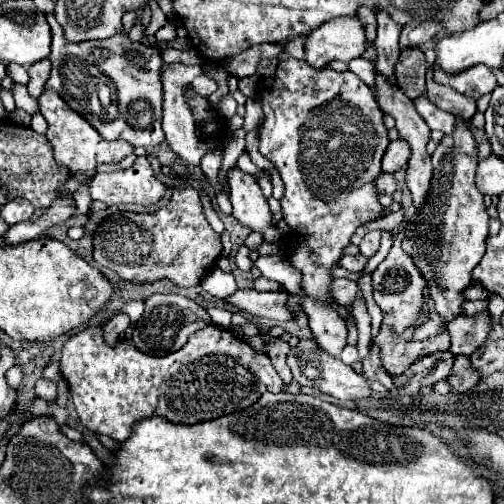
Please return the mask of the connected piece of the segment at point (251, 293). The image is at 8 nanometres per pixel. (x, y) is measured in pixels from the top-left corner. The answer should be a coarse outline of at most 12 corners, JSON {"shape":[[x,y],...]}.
{"shape":[[235,291],[227,299],[245,317],[293,321],[285,293]]}

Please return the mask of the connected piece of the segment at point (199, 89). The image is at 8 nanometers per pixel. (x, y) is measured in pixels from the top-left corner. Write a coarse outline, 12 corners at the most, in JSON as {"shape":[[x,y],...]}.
{"shape":[[201,74],[191,86],[199,95],[209,97],[217,83]]}

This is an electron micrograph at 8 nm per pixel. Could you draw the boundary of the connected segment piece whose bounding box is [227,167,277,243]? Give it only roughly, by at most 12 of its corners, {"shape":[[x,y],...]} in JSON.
{"shape":[[229,171],[233,217],[265,241],[277,239],[257,181]]}

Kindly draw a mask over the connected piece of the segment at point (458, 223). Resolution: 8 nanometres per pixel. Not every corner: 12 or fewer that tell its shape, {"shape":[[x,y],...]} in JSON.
{"shape":[[467,121],[431,159],[425,205],[401,247],[445,323],[485,255]]}

